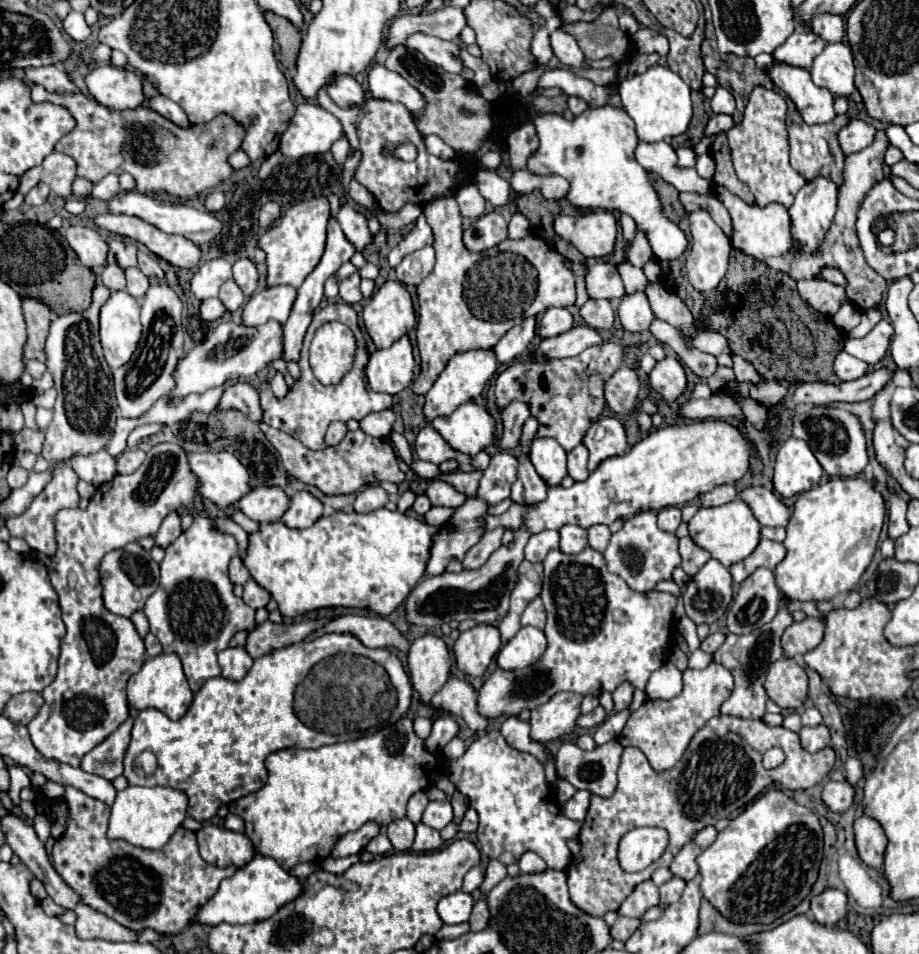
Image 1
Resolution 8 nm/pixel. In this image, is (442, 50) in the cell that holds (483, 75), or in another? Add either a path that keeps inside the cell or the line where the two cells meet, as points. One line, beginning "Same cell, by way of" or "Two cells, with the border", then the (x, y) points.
Two cells, with the border (461, 46), (458, 57), (459, 60), (463, 63), (464, 67)

